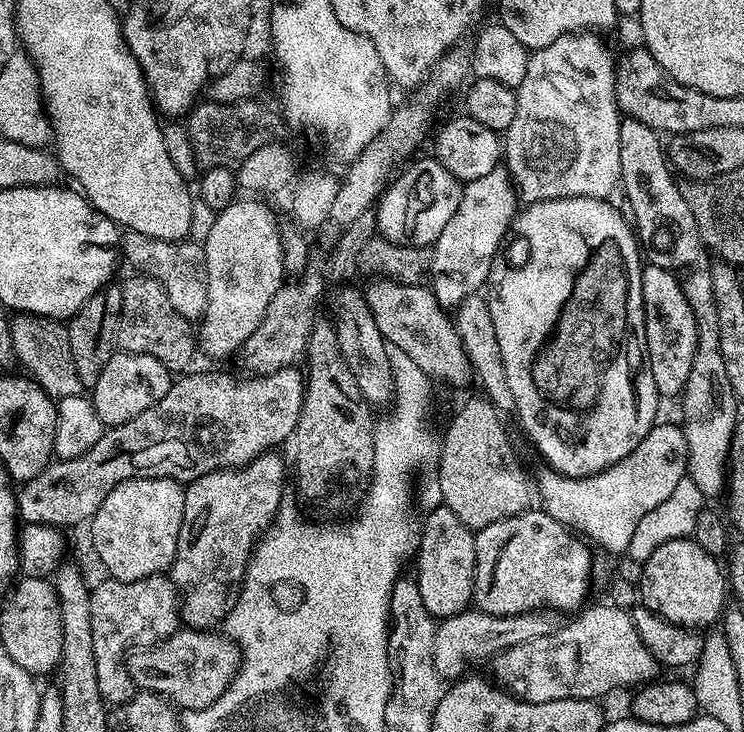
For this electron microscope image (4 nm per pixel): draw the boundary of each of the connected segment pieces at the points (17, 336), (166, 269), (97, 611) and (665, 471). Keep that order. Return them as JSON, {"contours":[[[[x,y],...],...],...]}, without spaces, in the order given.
{"contours":[[[[16,314],[11,317],[10,338],[18,364],[41,390],[53,400],[59,401],[81,395],[82,385],[78,370],[74,370],[74,358],[70,354],[67,327],[59,320],[49,320],[43,316]]],[[[125,231],[122,236],[122,256],[133,264],[137,273],[154,278],[166,290],[166,298],[174,310],[190,322],[196,322],[204,315],[204,302],[208,295],[208,275],[204,269],[204,249],[192,238],[163,240],[150,238],[150,234]]],[[[167,575],[147,576],[134,582],[104,578],[100,585],[91,589],[90,622],[94,636],[94,662],[98,672],[98,690],[100,697],[109,705],[124,704],[134,694],[134,685],[126,667],[126,653],[133,647],[132,643],[143,632],[151,628],[164,628],[165,633],[175,632],[178,628],[178,589]]],[[[655,423],[625,458],[594,475],[566,476],[550,467],[541,467],[536,484],[534,480],[541,511],[589,541],[594,540],[613,556],[627,553],[637,523],[670,498],[686,472],[683,429],[660,423]]]]}

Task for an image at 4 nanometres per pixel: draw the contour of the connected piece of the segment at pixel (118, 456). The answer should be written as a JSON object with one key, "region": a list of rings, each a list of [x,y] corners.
{"region":[[[296,366],[279,368],[264,376],[244,374],[241,380],[235,380],[228,372],[191,372],[173,379],[162,402],[154,402],[150,410],[142,410],[142,414],[138,414],[138,418],[130,418],[130,422],[104,430],[98,442],[80,457],[57,459],[41,470],[40,475],[23,481],[16,492],[19,519],[25,525],[49,524],[68,530],[71,524],[91,521],[106,494],[110,494],[110,490],[124,480],[161,476],[167,480],[191,482],[217,468],[239,468],[242,464],[249,464],[255,456],[276,445],[274,443],[279,439],[287,441],[296,431],[306,379],[305,373],[301,369],[299,372]]]}

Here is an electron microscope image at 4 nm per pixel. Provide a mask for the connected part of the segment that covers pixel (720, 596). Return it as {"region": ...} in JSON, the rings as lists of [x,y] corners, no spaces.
{"region":[[[692,538],[662,542],[662,546],[643,561],[638,591],[643,607],[689,630],[700,630],[696,628],[704,628],[715,620],[717,623],[726,608],[726,576],[721,561],[702,550]]]}

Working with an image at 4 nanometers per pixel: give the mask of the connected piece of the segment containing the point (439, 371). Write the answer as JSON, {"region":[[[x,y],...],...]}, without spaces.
{"region":[[[372,278],[368,289],[363,289],[365,308],[374,318],[385,341],[413,360],[433,381],[445,380],[452,388],[464,388],[473,383],[472,367],[466,358],[466,350],[456,333],[453,317],[436,301],[431,287],[420,284],[403,284],[400,280]]]}

